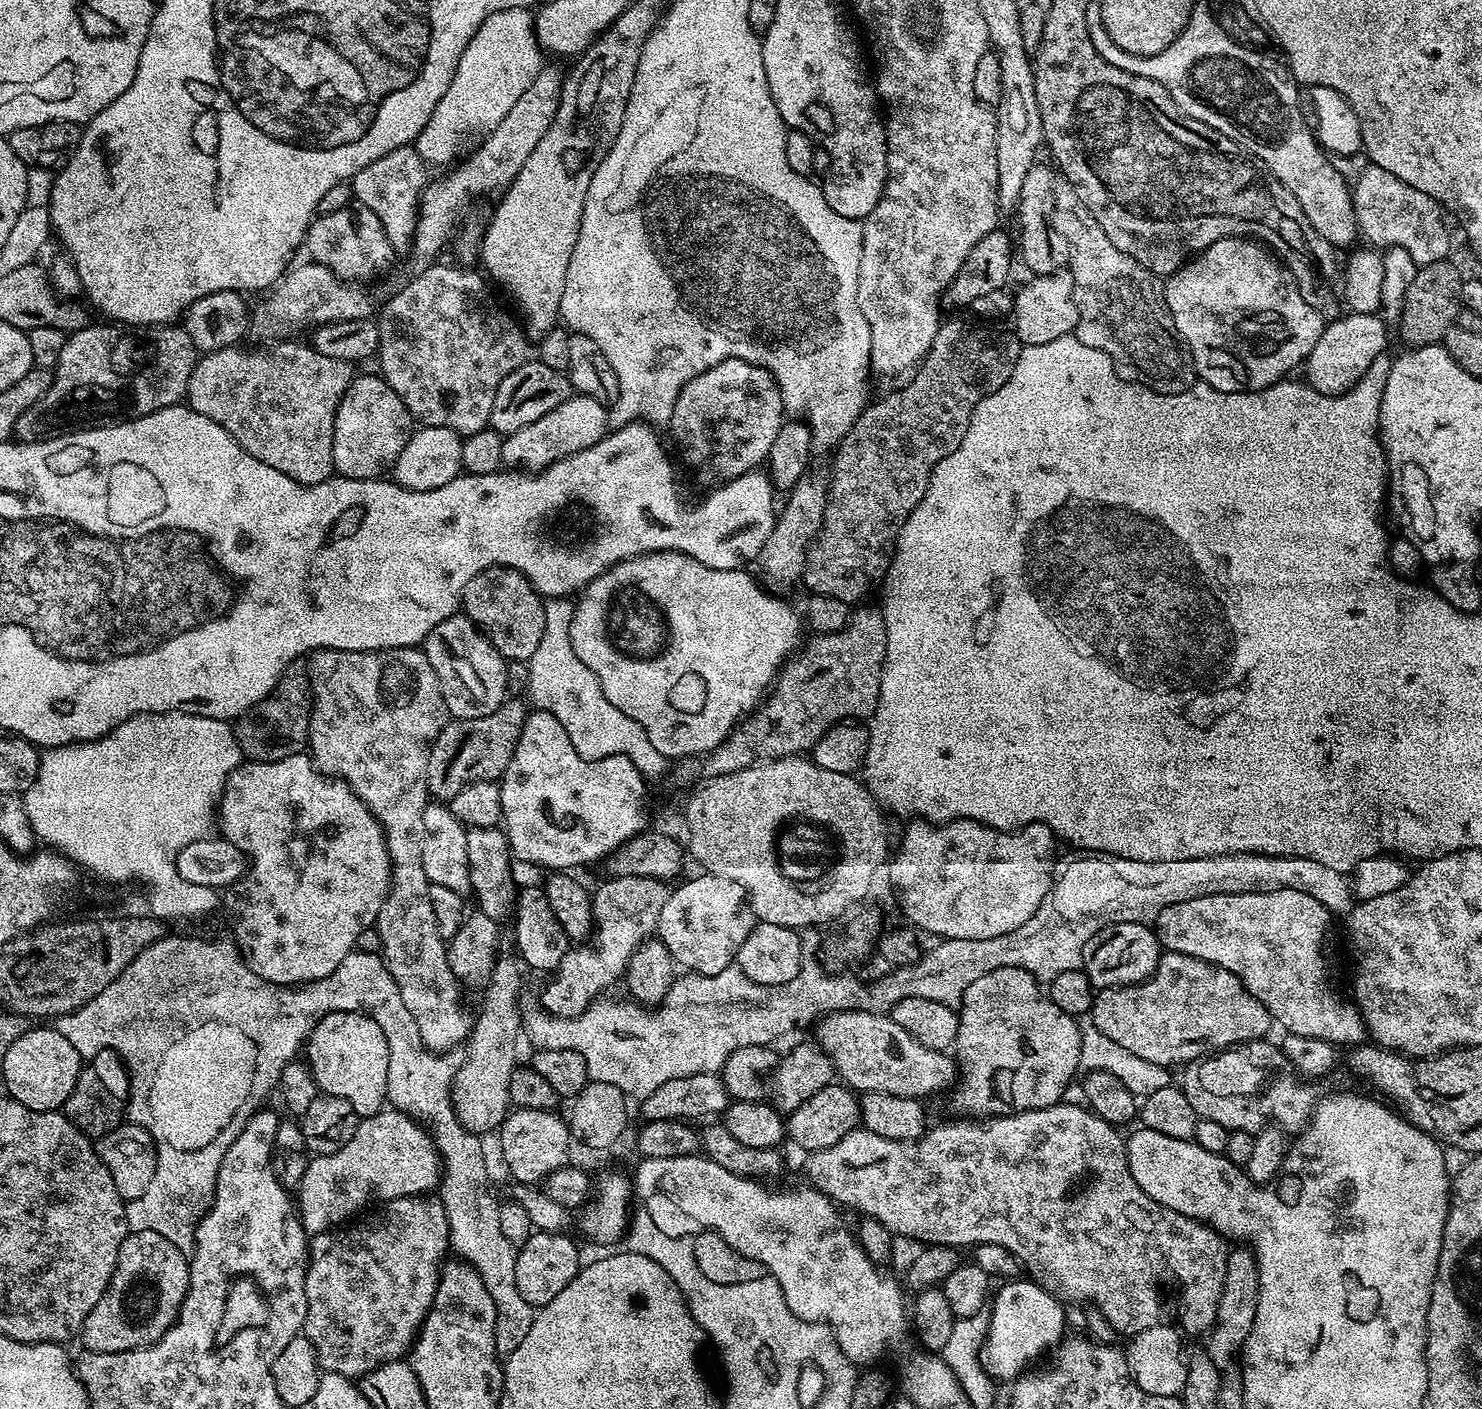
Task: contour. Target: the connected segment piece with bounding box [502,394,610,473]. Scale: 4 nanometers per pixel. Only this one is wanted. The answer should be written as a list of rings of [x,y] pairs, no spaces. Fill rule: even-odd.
[[[574,394],[562,402],[562,406],[554,406],[550,414],[542,414],[538,422],[530,422],[530,426],[522,426],[522,430],[514,430],[505,436],[502,442],[504,464],[519,466],[529,473],[540,472],[543,468],[549,468],[555,460],[594,446],[610,431],[608,413],[609,409],[602,402]]]

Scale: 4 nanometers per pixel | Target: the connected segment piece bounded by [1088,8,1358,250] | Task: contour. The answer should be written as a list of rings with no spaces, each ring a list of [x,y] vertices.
[[[1193,8],[1192,17],[1178,34],[1178,38],[1174,38],[1170,46],[1166,46],[1153,56],[1135,56],[1122,50],[1122,46],[1112,41],[1104,24],[1098,18],[1089,19],[1088,33],[1094,42],[1094,50],[1102,54],[1102,58],[1106,58],[1110,66],[1118,66],[1118,70],[1126,70],[1130,74],[1138,74],[1142,78],[1158,82],[1167,90],[1170,98],[1174,98],[1178,107],[1186,114],[1190,114],[1190,118],[1206,122],[1206,126],[1226,134],[1226,138],[1230,138],[1233,145],[1240,147],[1241,144],[1244,147],[1241,149],[1247,155],[1256,157],[1268,171],[1272,172],[1278,182],[1282,182],[1287,190],[1294,194],[1310,226],[1314,226],[1314,230],[1318,230],[1318,234],[1322,234],[1322,238],[1326,238],[1326,242],[1330,242],[1333,248],[1343,250],[1347,244],[1357,243],[1355,240],[1358,240],[1358,229],[1349,181],[1344,180],[1342,174],[1331,165],[1329,153],[1321,147],[1313,125],[1309,121],[1308,124],[1304,121],[1304,112],[1300,109],[1301,89],[1292,92],[1297,81],[1284,84],[1284,80],[1280,80],[1280,76],[1276,76],[1276,72],[1272,72],[1272,68],[1268,68],[1268,64],[1260,60],[1260,55],[1252,56],[1252,52],[1244,51],[1232,44],[1232,41],[1216,28],[1212,20],[1209,20],[1205,8],[1198,10]]]

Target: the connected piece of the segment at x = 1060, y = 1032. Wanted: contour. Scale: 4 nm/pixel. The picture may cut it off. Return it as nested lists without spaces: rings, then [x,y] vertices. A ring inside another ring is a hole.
[[[1002,966],[974,978],[966,986],[958,1015],[960,1025],[954,1045],[958,1079],[950,1092],[956,1114],[964,1118],[1013,1116],[1016,1112],[1049,1108],[1065,1099],[1064,1091],[1080,1068],[1080,1025],[1077,1017],[1054,1006],[1035,976],[1021,968]]]

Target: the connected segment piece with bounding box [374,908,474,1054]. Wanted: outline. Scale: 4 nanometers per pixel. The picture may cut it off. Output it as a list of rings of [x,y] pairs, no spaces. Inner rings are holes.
[[[384,909],[379,910],[379,916],[374,925],[380,938],[381,957],[385,966],[398,986],[399,998],[406,1010],[410,1011],[419,1030],[420,1041],[433,1052],[445,1053],[446,1044],[450,1041],[461,1045],[472,1031],[474,1023],[471,1013],[467,1012],[460,1000],[460,984],[453,974],[449,964],[447,943],[438,934],[434,916],[384,916]]]

